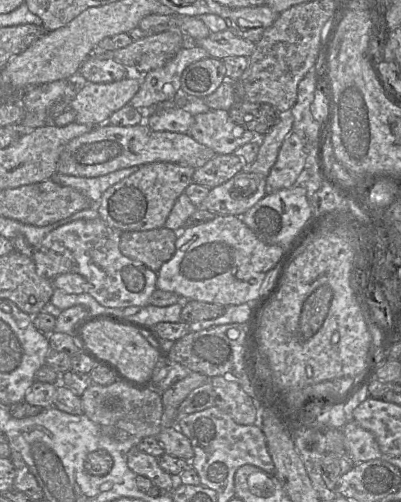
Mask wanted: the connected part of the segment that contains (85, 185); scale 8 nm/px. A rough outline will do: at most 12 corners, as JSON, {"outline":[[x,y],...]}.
{"outline":[[140,166],[98,177],[56,173],[51,179],[74,188],[97,204],[110,186],[135,173]]}

